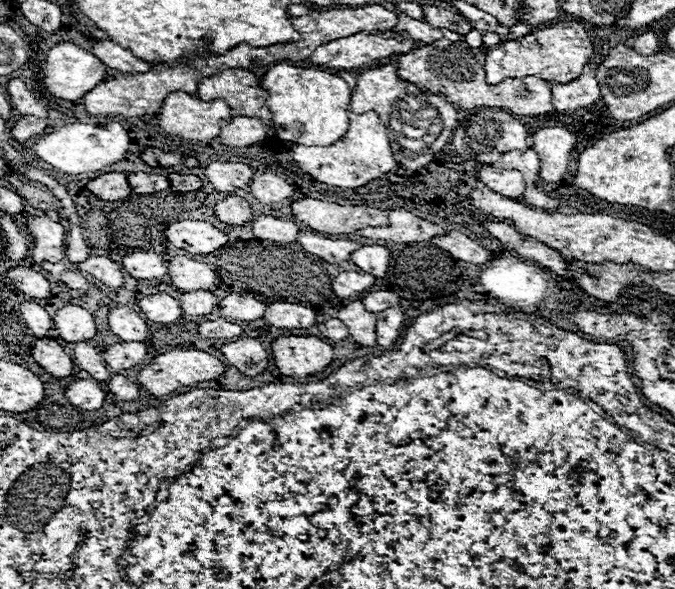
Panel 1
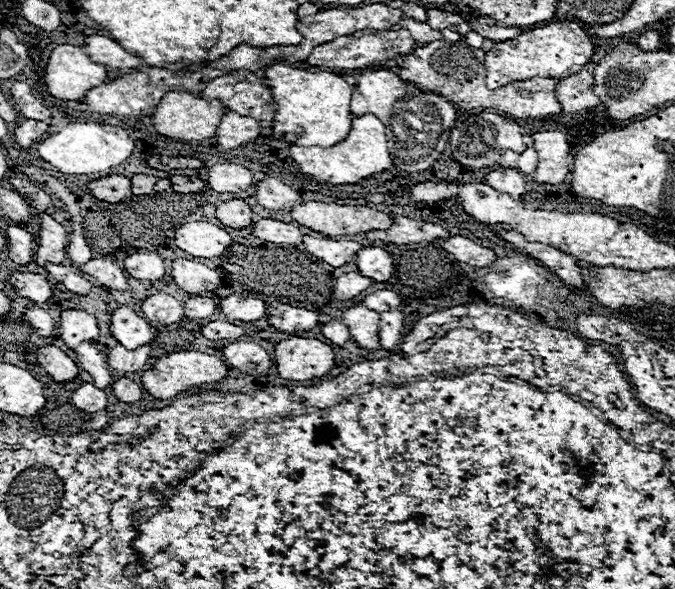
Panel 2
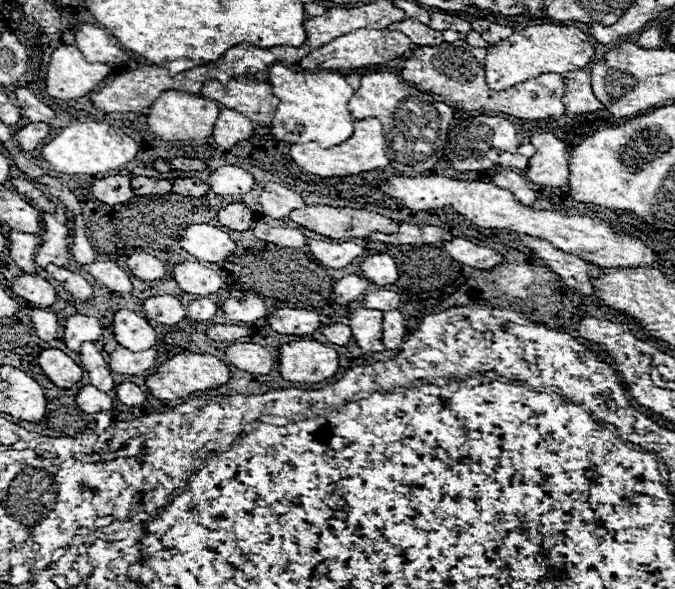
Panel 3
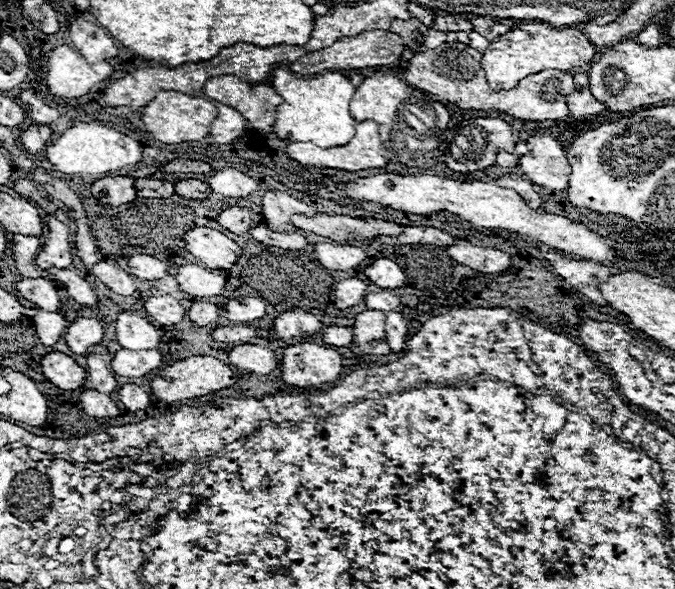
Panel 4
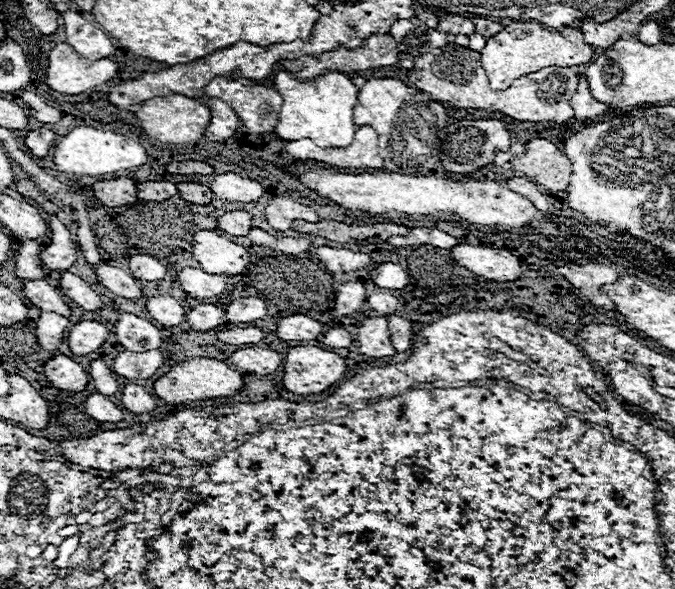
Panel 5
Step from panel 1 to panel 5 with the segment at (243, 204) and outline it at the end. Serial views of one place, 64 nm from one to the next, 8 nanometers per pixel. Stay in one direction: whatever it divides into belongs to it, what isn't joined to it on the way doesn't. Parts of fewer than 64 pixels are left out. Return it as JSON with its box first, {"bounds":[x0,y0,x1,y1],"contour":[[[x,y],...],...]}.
{"bounds":[218,210,252,236],"contour":[[[234,210],[234,212],[224,212],[218,218],[220,230],[232,234],[232,236],[246,236],[252,228],[252,216],[244,210]]]}

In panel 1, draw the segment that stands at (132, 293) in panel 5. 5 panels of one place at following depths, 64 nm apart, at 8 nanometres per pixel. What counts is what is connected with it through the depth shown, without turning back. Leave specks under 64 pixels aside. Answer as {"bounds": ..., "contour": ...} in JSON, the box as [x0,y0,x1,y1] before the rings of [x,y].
{"bounds":[76,256,122,288],"contour":[[[88,256],[84,262],[76,264],[82,272],[92,274],[100,282],[104,282],[110,288],[120,288],[122,286],[122,268],[108,256]]]}

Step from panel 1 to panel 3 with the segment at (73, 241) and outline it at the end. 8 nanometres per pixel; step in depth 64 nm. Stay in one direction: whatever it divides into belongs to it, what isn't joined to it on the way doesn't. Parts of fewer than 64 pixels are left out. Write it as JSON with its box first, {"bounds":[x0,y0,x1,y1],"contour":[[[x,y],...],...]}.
{"bounds":[70,219,98,264],"contour":[[[74,219],[74,242],[71,245],[70,253],[75,261],[80,264],[90,264],[98,259],[94,248],[89,242],[88,234],[83,219]]]}

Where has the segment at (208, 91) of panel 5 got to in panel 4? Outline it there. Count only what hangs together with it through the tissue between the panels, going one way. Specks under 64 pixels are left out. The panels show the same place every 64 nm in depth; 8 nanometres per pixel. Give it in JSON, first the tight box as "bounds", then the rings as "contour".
{"bounds":[202,76,282,132],"contour":[[[232,76],[210,78],[202,92],[208,100],[218,100],[238,110],[258,132],[272,128],[276,106],[282,104],[282,98],[278,98],[272,86],[242,82],[240,78]]]}

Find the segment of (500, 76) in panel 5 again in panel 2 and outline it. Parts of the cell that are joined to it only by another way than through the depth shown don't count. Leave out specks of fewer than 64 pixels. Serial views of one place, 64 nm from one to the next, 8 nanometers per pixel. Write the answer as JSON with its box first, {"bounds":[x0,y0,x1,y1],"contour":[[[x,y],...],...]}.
{"bounds":[486,22,594,88],"contour":[[[552,22],[542,28],[532,28],[518,36],[516,40],[506,40],[494,44],[490,52],[486,52],[486,84],[488,88],[500,88],[502,84],[510,84],[514,80],[526,78],[568,78],[588,64],[594,46],[586,32],[576,22]]]}

